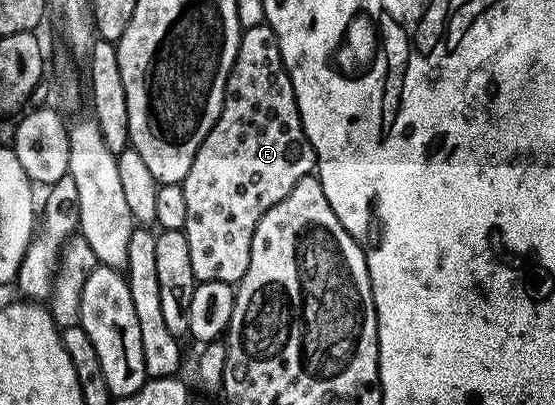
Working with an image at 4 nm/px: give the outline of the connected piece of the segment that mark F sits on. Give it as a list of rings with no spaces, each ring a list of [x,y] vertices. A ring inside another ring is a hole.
[[[266,21],[261,25],[253,25],[246,28],[239,37],[237,57],[235,58],[233,69],[227,78],[221,113],[217,117],[215,124],[209,129],[207,136],[201,141],[197,153],[193,157],[193,165],[189,165],[189,173],[183,178],[182,182],[183,192],[185,193],[185,225],[182,231],[189,241],[189,265],[193,269],[195,280],[199,283],[238,284],[239,279],[245,277],[245,269],[249,269],[251,242],[253,241],[255,226],[261,221],[261,217],[270,207],[277,205],[277,201],[281,201],[288,195],[293,189],[293,185],[297,185],[297,181],[301,181],[306,175],[312,174],[316,167],[315,147],[309,141],[309,137],[303,128],[303,122],[299,116],[299,102],[295,99],[295,87],[291,83],[291,74],[283,67],[283,58],[281,57],[281,49],[277,41],[277,33],[273,33],[273,29]]]

